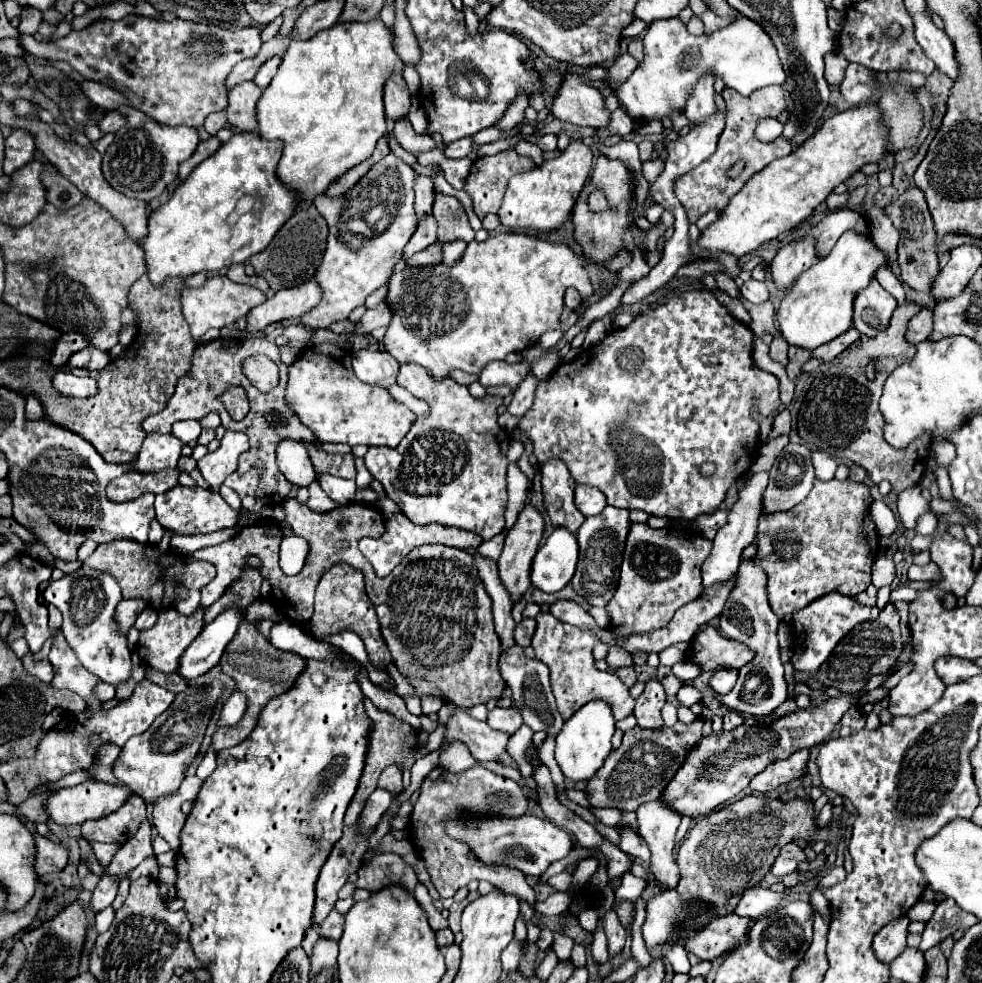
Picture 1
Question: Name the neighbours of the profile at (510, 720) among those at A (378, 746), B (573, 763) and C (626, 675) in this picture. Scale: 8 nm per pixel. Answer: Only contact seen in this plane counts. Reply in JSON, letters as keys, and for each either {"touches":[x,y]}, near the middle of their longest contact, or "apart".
{"A":"apart","B":"apart","C":"apart"}

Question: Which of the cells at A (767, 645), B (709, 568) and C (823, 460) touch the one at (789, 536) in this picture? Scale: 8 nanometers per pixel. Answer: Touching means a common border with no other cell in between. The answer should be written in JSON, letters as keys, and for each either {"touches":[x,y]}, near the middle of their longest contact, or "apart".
{"A":{"touches":[766,588]},"B":{"touches":[757,527]},"C":{"touches":[824,480]}}

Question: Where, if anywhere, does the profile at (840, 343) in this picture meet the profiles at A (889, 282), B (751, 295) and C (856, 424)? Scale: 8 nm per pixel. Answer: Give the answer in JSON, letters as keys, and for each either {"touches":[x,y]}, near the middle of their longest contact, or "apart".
{"A":"apart","B":"apart","C":{"touches":[841,354]}}

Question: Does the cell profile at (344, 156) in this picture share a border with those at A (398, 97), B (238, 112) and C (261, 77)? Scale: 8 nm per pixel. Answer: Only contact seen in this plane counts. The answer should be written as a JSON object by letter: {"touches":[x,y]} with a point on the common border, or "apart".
{"A":{"touches":[383,92]},"B":{"touches":[255,110]},"C":{"touches":[275,73]}}

